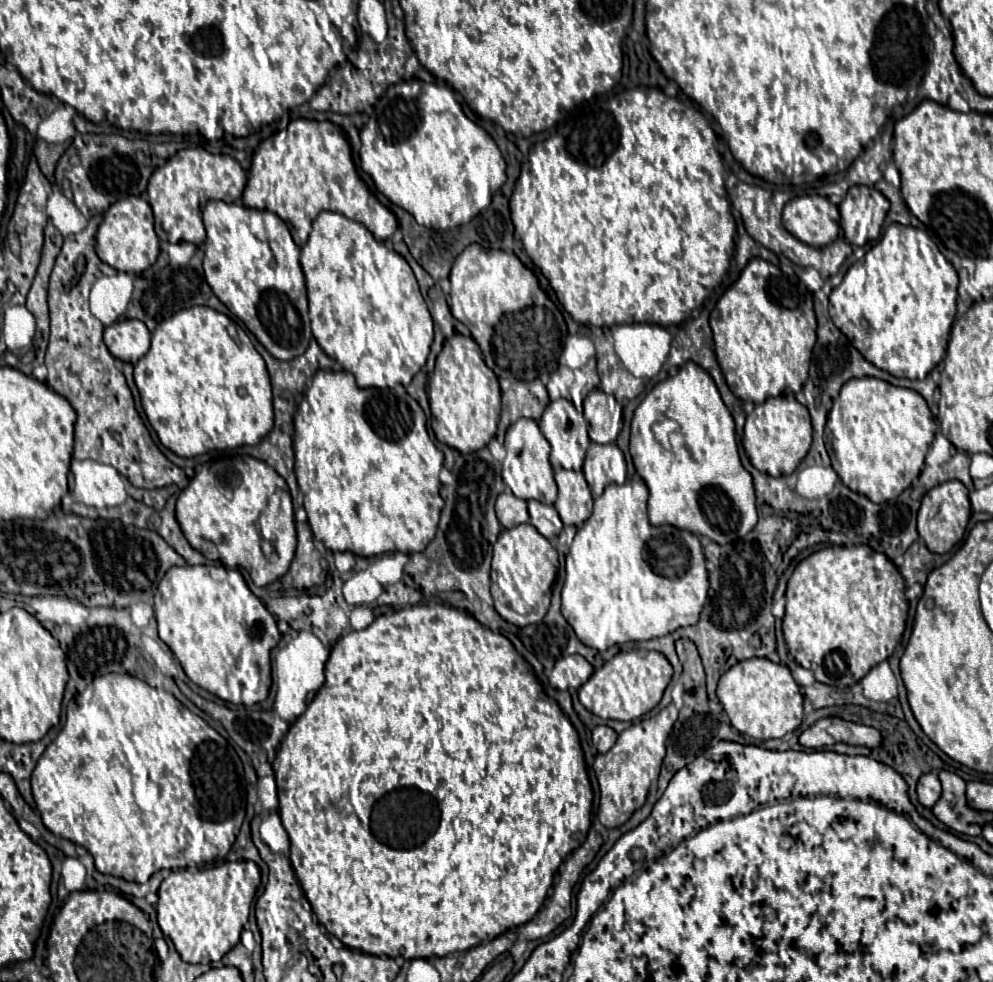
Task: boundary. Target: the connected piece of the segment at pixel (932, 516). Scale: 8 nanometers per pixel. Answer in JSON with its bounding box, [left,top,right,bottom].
[918,480,970,554]

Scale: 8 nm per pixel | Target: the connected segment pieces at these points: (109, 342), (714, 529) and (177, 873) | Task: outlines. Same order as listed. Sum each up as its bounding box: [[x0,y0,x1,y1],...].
[[104,320,152,364],[630,362,758,544],[158,860,261,962]]

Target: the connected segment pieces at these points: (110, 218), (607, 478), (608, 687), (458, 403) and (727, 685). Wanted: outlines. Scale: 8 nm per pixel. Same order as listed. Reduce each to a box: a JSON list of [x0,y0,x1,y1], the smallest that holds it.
[[96,196,160,274],[584,444,626,498],[578,650,672,720],[428,334,501,454],[718,658,802,740]]

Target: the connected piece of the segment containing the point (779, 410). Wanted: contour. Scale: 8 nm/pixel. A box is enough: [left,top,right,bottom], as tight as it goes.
[742,395,812,476]

